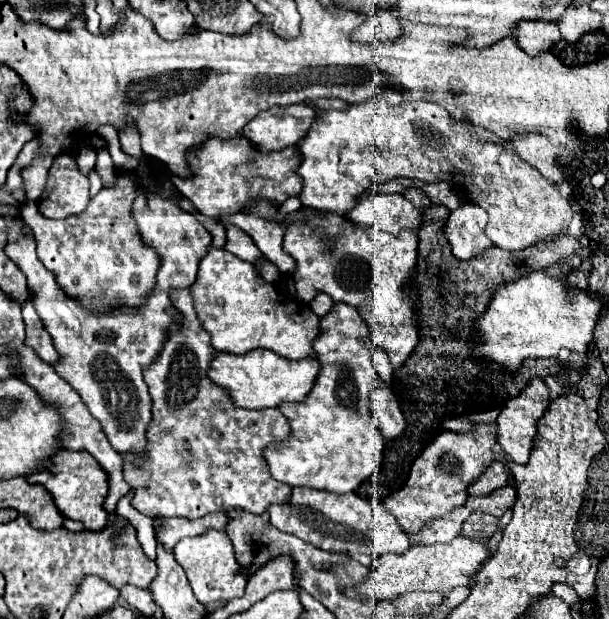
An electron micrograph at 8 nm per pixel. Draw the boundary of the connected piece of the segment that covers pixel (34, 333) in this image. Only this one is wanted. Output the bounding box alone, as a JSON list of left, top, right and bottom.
[22,296,58,364]

